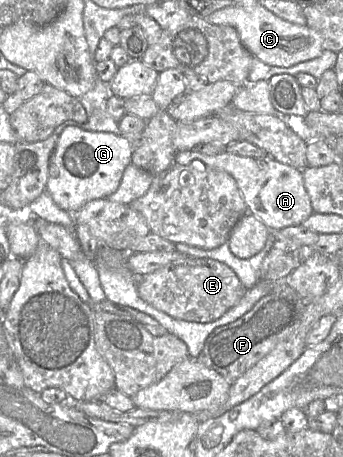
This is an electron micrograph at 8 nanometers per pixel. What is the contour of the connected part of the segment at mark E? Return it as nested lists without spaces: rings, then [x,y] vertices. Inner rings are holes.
[[[180,256],[168,265],[144,275],[138,283],[139,296],[167,315],[189,322],[217,320],[244,296],[246,288],[226,264],[209,258]]]

